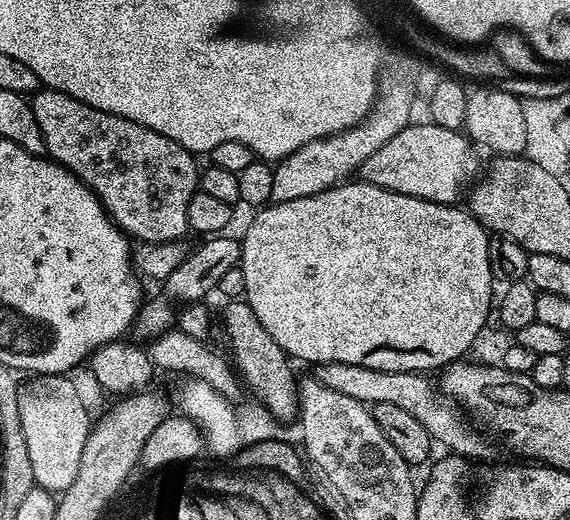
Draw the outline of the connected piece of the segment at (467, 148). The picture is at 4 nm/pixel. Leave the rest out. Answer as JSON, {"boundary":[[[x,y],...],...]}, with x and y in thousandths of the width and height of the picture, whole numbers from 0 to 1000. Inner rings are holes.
{"boundary":[[[721,235],[700,250],[686,273],[677,273],[667,288],[658,288],[658,296],[649,296],[630,325],[632,344],[693,373],[714,373],[765,392],[800,394],[807,387],[802,383],[818,375],[819,363],[846,329],[839,287],[814,252],[779,246],[758,235],[732,237]]]}

